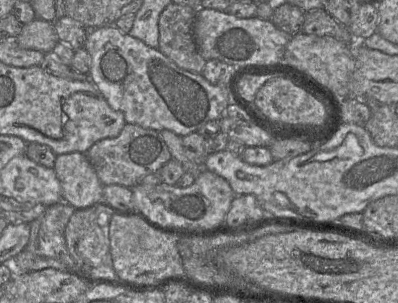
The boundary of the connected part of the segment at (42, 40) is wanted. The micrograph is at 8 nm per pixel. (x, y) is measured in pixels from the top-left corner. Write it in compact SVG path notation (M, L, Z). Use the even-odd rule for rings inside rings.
M36 18L23 25L21 33L17 37L17 42L23 49L51 53L60 40L53 22Z

